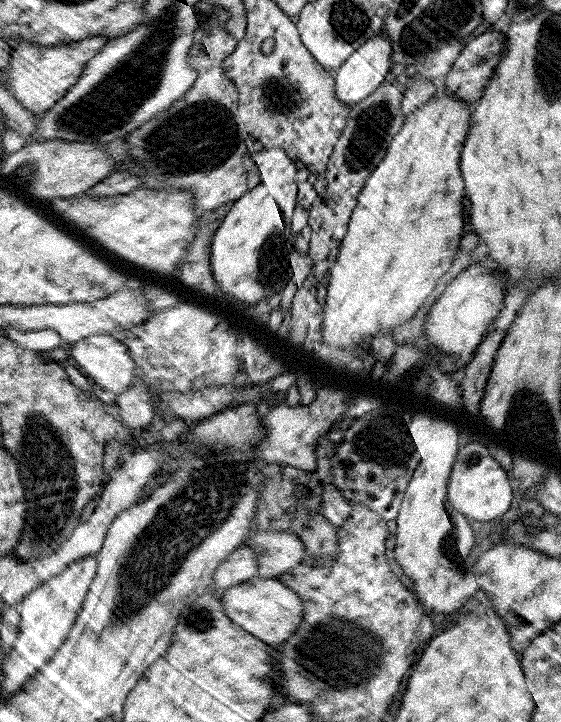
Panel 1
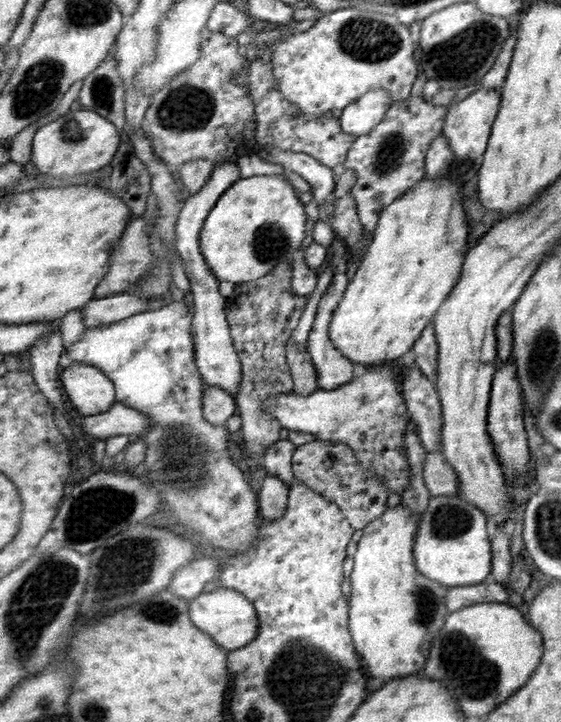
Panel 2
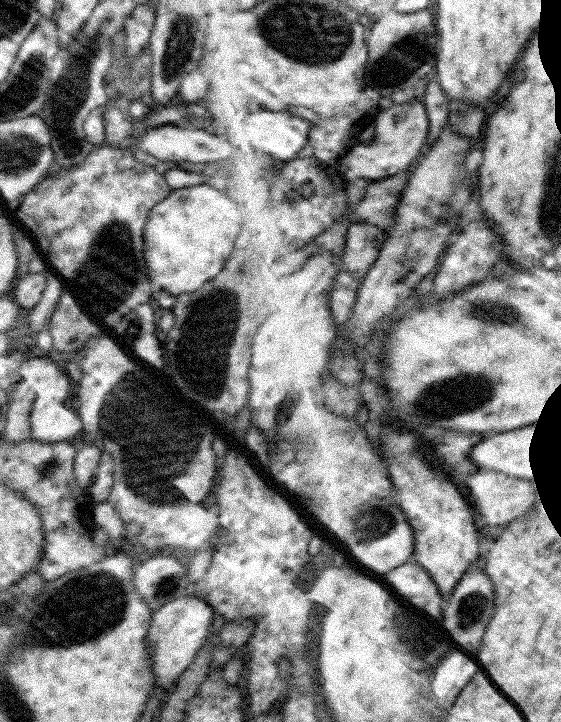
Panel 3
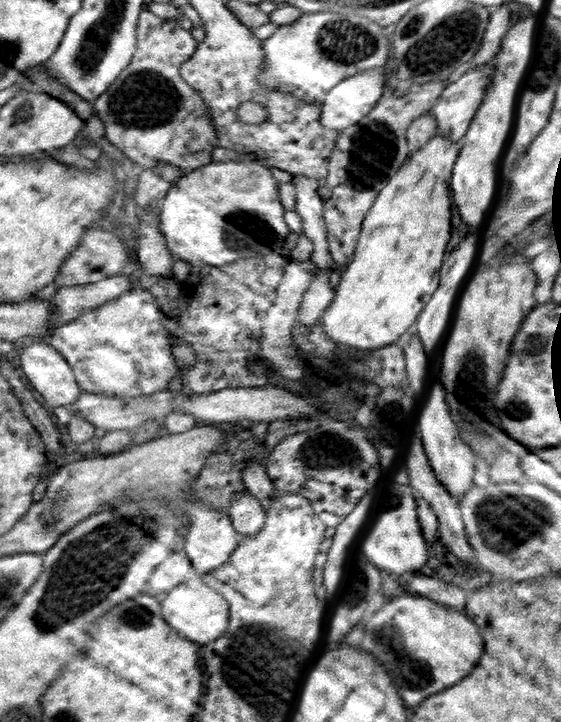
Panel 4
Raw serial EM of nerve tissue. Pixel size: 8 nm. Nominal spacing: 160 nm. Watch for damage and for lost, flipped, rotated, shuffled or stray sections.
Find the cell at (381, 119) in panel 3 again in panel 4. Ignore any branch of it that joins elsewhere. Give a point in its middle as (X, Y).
(456, 110)

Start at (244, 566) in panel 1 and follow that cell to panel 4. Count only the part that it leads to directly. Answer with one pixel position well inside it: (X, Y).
(169, 575)

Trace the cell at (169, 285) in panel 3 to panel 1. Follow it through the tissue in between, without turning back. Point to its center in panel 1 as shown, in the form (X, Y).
(261, 243)

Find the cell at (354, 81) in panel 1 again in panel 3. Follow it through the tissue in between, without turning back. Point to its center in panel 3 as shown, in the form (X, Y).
(279, 135)

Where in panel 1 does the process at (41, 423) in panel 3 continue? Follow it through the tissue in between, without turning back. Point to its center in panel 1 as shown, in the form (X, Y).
(104, 358)

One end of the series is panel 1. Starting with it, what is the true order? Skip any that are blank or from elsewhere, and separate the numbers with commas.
1, 4, 2, 3

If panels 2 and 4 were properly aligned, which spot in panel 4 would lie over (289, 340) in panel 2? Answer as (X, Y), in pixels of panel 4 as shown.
(262, 333)

